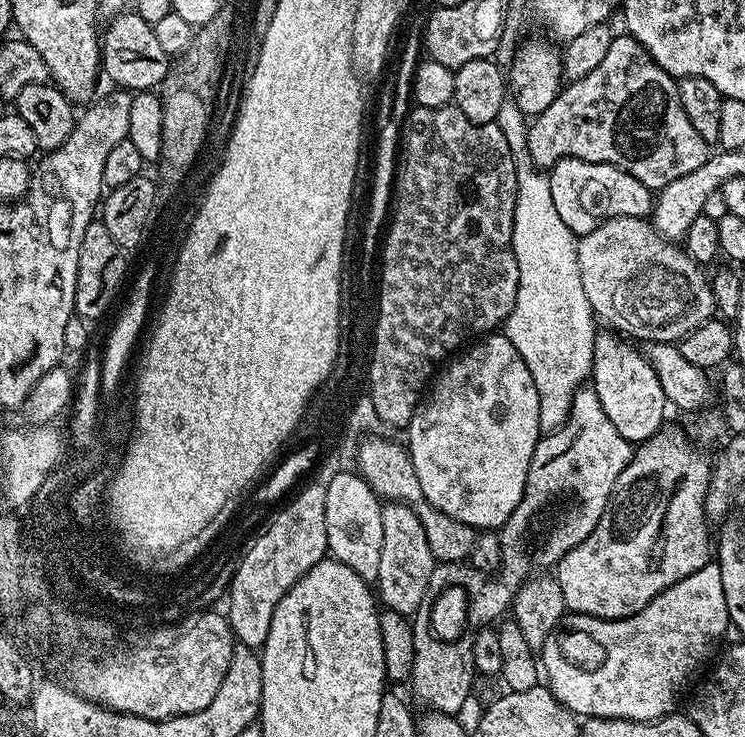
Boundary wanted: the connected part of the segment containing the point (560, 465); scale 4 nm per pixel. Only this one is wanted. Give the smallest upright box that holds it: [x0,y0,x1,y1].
[410,386,633,716]

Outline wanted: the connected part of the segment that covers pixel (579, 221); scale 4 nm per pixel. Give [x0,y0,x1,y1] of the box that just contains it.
[547,158,654,237]

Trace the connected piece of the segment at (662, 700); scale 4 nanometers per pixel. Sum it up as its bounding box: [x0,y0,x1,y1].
[542,562,729,721]

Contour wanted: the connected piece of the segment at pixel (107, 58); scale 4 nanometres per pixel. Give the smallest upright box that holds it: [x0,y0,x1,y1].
[102,10,170,94]

